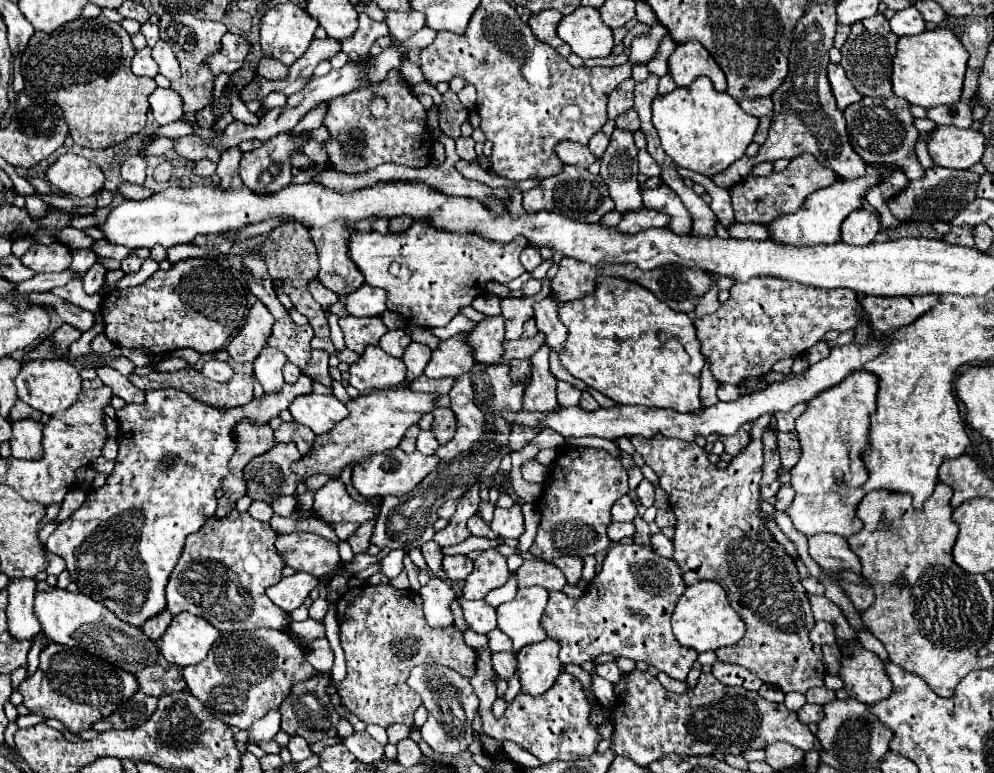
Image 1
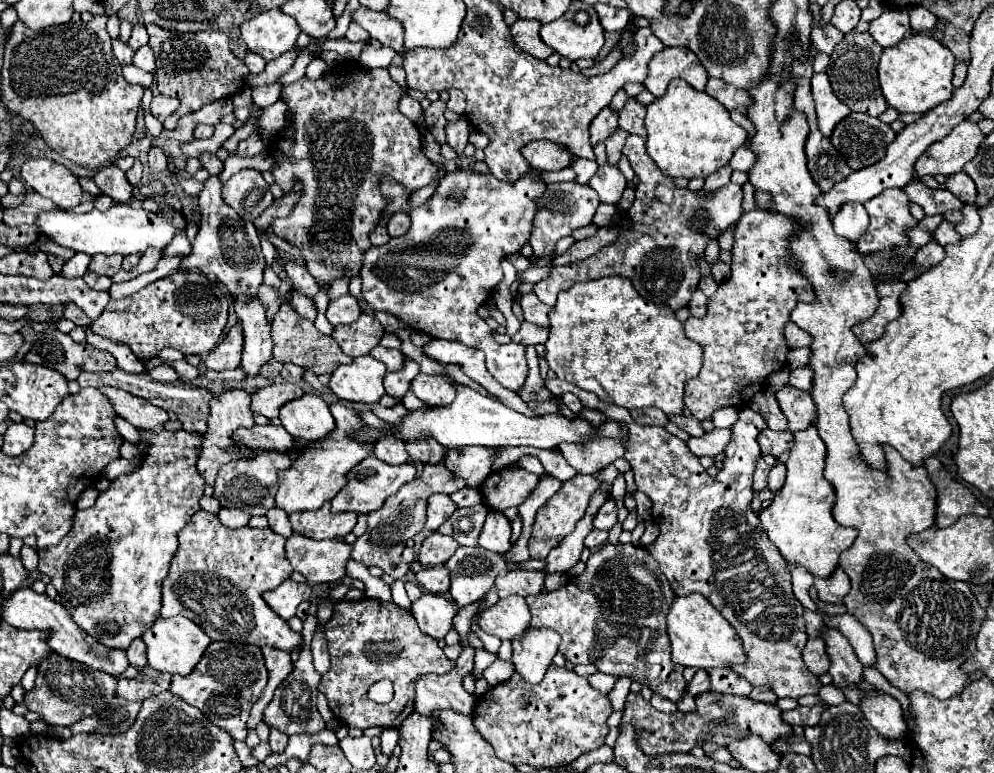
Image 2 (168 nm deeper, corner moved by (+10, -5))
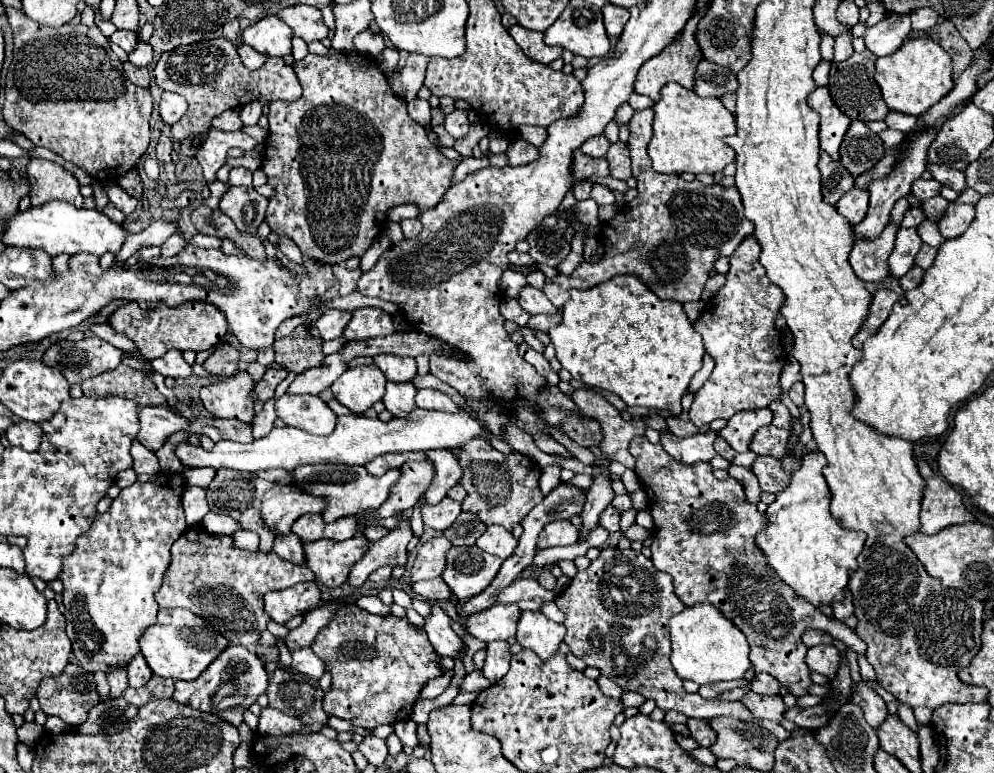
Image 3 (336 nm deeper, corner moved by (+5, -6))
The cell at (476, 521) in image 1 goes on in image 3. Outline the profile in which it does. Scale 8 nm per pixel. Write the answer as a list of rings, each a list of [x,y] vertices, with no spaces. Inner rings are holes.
[[[461,512],[457,520],[443,532],[453,546],[473,546],[481,534],[485,534],[487,526],[473,514]]]

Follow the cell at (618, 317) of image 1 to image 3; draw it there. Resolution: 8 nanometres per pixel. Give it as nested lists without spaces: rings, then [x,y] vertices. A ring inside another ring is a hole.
[[[615,276],[589,290],[571,290],[563,320],[549,330],[557,360],[575,380],[617,394],[627,406],[681,414],[681,398],[701,368],[703,338],[687,320],[683,306],[659,300],[635,276]]]

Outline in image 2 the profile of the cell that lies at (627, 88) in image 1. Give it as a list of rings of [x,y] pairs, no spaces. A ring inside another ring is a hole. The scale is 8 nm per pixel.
[[[604,107],[598,117],[594,117],[594,121],[590,123],[590,143],[592,147],[606,141],[606,137],[610,133],[614,133],[618,127],[618,115],[610,109],[610,107]]]

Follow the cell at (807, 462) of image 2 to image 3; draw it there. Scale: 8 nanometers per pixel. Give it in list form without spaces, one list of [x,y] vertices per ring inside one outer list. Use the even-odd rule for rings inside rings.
[[[809,452],[801,458],[801,466],[799,470],[791,474],[789,486],[777,492],[775,502],[769,504],[765,512],[767,524],[757,534],[757,546],[761,546],[761,550],[765,552],[769,566],[781,576],[781,580],[785,580],[793,590],[797,590],[797,594],[801,594],[813,606],[831,604],[833,600],[843,598],[843,588],[849,582],[849,572],[857,568],[857,556],[861,554],[865,544],[865,532],[849,532],[837,526],[837,520],[833,520],[829,510],[829,504],[831,504],[829,486],[825,484],[825,478],[821,472],[823,466],[825,466],[823,452]]]

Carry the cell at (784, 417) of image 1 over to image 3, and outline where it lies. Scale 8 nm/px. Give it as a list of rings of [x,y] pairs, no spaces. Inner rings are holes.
[[[781,400],[771,402],[771,404],[769,404],[769,410],[773,412],[773,426],[785,428],[785,430],[791,428],[791,414],[789,414],[787,406],[785,406]]]

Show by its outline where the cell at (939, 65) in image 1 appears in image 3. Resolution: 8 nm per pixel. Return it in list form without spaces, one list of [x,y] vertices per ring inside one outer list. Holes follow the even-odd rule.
[[[911,38],[905,44],[883,58],[877,58],[875,80],[881,86],[883,100],[891,110],[919,116],[947,96],[953,88],[951,80],[951,56],[931,38]]]

